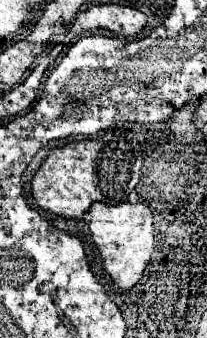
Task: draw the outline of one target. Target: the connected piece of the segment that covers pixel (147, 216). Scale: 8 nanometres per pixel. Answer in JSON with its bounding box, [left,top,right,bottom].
[90,199,154,289]

